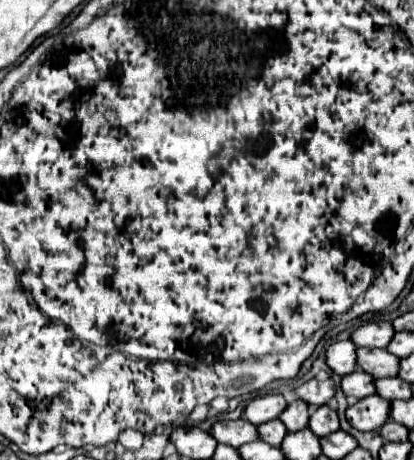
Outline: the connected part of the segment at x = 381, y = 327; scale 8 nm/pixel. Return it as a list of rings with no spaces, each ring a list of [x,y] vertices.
[[[371,322],[371,324],[363,324],[359,326],[353,334],[351,334],[351,342],[361,348],[385,348],[389,344],[389,340],[393,338],[395,330],[391,326],[391,322]]]

